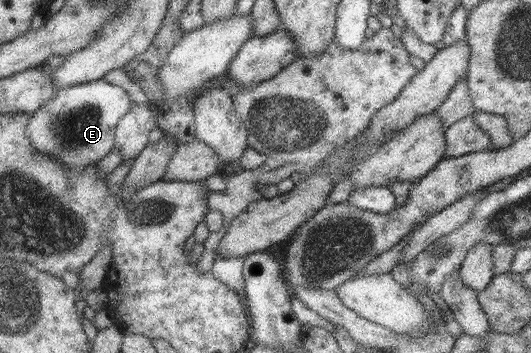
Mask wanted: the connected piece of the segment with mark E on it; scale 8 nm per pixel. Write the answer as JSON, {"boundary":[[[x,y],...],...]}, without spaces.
{"boundary":[[[102,79],[70,85],[57,91],[54,98],[30,115],[24,134],[32,147],[44,155],[52,155],[75,172],[99,159],[115,145],[115,128],[130,109],[130,97]]]}

